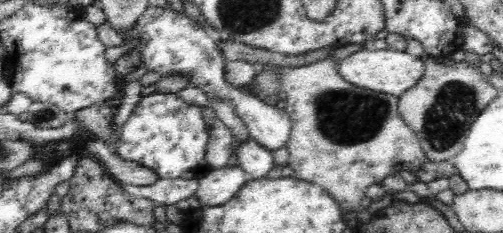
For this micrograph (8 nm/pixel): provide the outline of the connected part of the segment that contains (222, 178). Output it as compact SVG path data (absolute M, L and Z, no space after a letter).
M237 165L220 169L211 169L198 178L198 187L195 195L202 206L217 207L225 204L237 194L246 181L249 180L246 172Z

